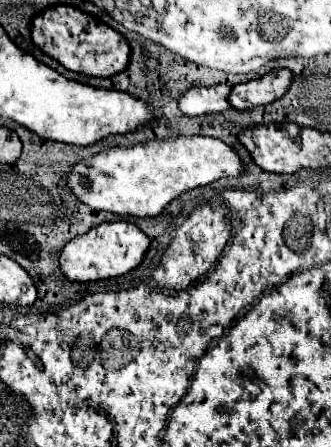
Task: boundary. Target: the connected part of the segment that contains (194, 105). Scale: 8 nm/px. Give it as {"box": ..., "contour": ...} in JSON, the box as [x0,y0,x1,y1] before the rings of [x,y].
{"box":[180,84,230,116],"contour":[[[218,84],[210,88],[192,88],[180,98],[180,110],[186,116],[204,116],[230,108],[230,86]]]}

